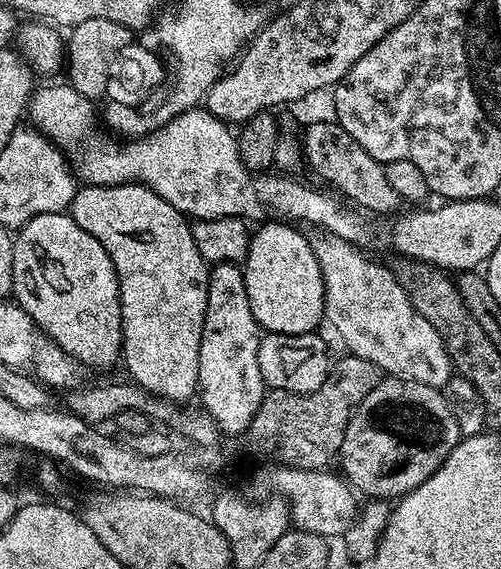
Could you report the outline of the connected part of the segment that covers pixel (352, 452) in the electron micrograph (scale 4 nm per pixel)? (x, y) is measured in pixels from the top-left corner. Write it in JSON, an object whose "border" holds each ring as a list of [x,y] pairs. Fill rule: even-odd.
{"border":[[[383,377],[382,382],[373,388],[368,396],[364,397],[362,403],[355,408],[354,414],[350,418],[350,423],[347,424],[346,431],[343,434],[343,442],[340,451],[340,461],[342,460],[341,473],[344,475],[347,482],[359,495],[367,494],[365,497],[370,500],[401,500],[407,494],[411,494],[416,488],[420,488],[420,484],[424,484],[424,480],[432,477],[436,471],[444,464],[444,460],[452,452],[452,448],[456,448],[456,444],[463,439],[463,434],[460,432],[460,424],[456,424],[456,416],[450,407],[450,399],[437,386],[429,386],[428,384],[420,384],[412,380],[404,380],[403,378]]]}

